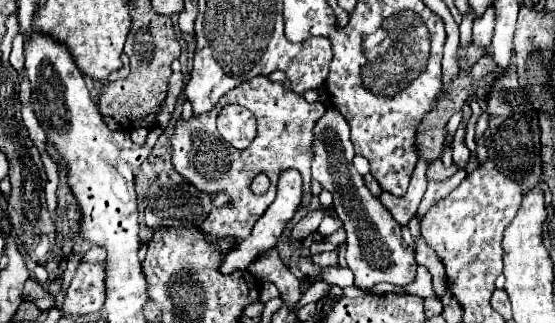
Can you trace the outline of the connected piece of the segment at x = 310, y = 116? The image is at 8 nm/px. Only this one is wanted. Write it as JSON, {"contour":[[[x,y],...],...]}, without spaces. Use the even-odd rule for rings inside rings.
{"contour":[[[256,76],[252,80],[242,82],[232,88],[228,94],[220,98],[220,102],[207,114],[200,118],[192,116],[188,122],[178,120],[176,132],[172,138],[172,164],[176,172],[190,184],[194,184],[200,192],[208,196],[226,194],[230,200],[220,208],[212,208],[210,216],[202,222],[200,230],[210,232],[210,236],[236,236],[244,240],[250,236],[256,220],[266,212],[276,196],[276,180],[284,168],[302,170],[304,180],[304,200],[300,208],[306,208],[312,200],[310,190],[310,144],[312,144],[312,128],[316,120],[322,116],[326,106],[322,102],[306,102],[300,94],[294,94],[282,86],[282,82],[272,82],[268,76]],[[226,104],[240,104],[258,120],[258,134],[246,150],[236,150],[234,146],[222,140],[216,127],[218,114]],[[258,172],[266,172],[272,180],[272,186],[266,194],[254,194],[250,190],[252,180]]]}

